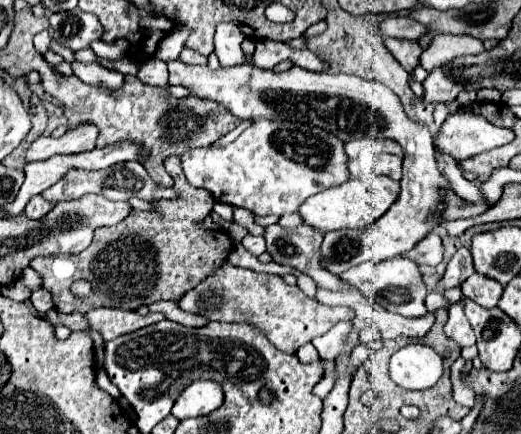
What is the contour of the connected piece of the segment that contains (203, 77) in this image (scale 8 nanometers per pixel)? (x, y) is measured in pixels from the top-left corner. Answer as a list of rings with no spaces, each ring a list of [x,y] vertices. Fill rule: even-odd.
[[[245,55],[245,61],[241,65],[221,67],[217,71],[211,71],[207,65],[187,65],[179,59],[167,61],[167,67],[171,85],[187,87],[195,97],[211,99],[225,105],[241,121],[299,121],[321,127],[339,137],[341,141],[351,141],[359,139],[359,135],[367,135],[395,139],[403,147],[405,165],[401,191],[389,211],[379,217],[371,227],[331,231],[325,235],[321,247],[323,263],[337,275],[365,261],[379,263],[397,255],[405,255],[439,223],[473,217],[477,215],[475,207],[481,207],[465,201],[451,189],[449,179],[439,171],[435,141],[429,129],[421,123],[411,121],[405,115],[399,97],[381,83],[373,83],[345,73],[313,73],[297,65],[287,71],[275,73],[273,69],[257,67],[251,55]]]

